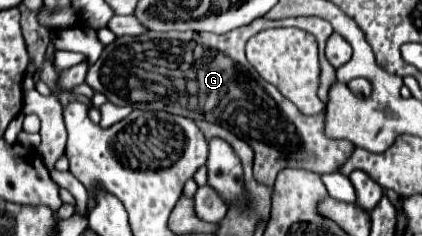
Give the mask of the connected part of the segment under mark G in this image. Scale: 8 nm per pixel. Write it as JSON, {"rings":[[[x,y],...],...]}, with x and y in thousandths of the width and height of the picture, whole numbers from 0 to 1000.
{"rings":[[[609,76],[585,110],[547,127],[538,144],[495,136],[344,136],[329,153],[287,153],[254,186],[235,254],[206,305],[206,356],[254,407],[263,441],[310,449],[334,466],[386,466],[400,483],[438,492],[519,525],[604,636],[604,754],[618,780],[647,788],[656,737],[671,712],[718,712],[732,729],[784,737],[836,644],[836,610],[822,593],[780,593],[765,568],[770,483],[723,492],[685,432],[652,364],[628,347],[609,297],[581,246],[581,186],[595,153],[623,119],[709,119],[751,161],[756,186],[756,415],[775,432],[784,356],[794,347],[794,288],[770,246],[770,178],[789,144],[789,119],[765,76],[675,76],[633,85]]]}

